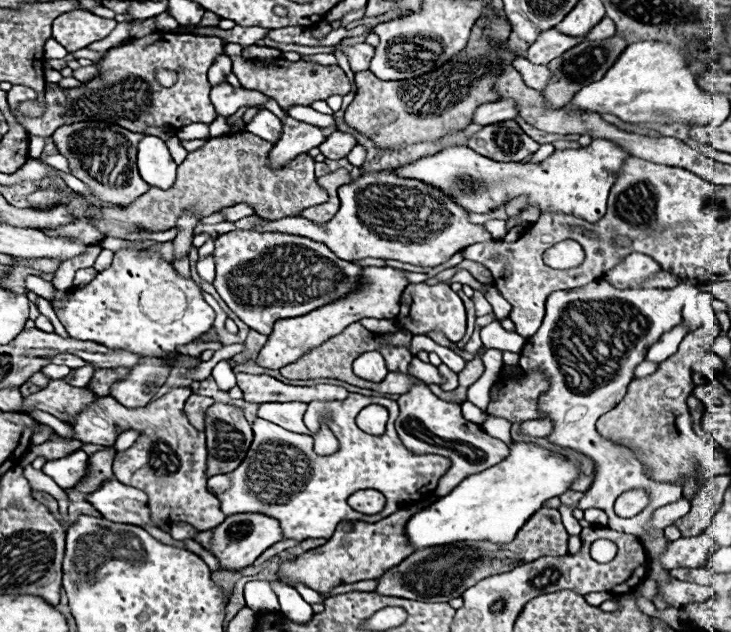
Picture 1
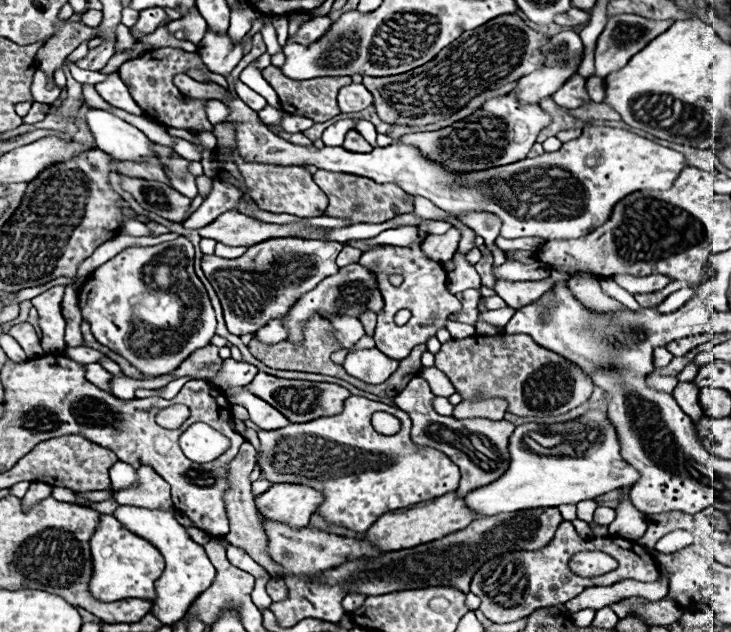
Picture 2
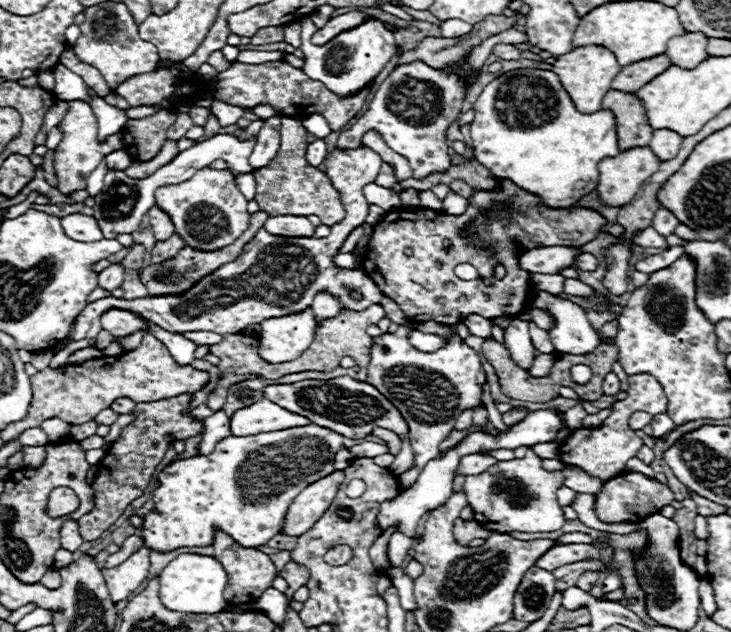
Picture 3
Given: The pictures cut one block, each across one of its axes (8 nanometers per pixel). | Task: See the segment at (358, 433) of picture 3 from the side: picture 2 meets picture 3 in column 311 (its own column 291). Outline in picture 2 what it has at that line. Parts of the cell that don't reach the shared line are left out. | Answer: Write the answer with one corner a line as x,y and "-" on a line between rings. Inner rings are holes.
258,372
256,378
244,386
248,392
256,394
258,398
264,398
270,406
276,406
290,422
310,422
314,418
320,418
324,414
336,414
340,412
340,406
344,404
344,398
350,396
350,392
338,384
328,382
306,382
306,380
286,380
276,378
264,372

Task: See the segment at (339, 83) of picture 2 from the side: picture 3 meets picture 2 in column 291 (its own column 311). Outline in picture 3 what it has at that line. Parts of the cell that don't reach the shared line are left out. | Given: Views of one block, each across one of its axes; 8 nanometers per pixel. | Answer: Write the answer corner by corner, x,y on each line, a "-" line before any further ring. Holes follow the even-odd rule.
284,60
278,62
264,62
264,64
240,64
236,62
232,68
220,72
218,76
212,78
212,96
216,100
222,100
226,104
232,106
240,106
240,108
252,108
258,104
270,104
278,114
292,114
292,116
308,116
314,112
320,112
332,130
340,130
342,126
348,124
350,118
354,118
362,106
364,100
368,96
368,92
372,90
372,86
368,86
366,90
362,90
360,94
352,96
352,98
340,98
336,94
332,94
322,82
312,80
304,74
304,70
290,66

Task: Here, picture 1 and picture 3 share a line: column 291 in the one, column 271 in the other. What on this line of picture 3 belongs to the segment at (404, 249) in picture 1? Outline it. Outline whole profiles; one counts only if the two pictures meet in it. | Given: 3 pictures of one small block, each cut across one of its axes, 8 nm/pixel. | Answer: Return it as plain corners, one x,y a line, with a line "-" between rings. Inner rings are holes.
284,214
284,216
268,216
264,230
268,230
274,236
314,236
314,226
310,224
310,220
306,216
292,216
292,214

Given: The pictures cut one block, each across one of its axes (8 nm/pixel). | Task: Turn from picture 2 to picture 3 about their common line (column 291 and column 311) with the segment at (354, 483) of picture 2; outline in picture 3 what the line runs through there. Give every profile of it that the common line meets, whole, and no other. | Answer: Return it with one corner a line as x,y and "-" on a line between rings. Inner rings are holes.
308,424
276,432
260,432
252,438
224,438
216,444
214,452
208,456
192,456
168,464
158,476
156,504
154,504
156,510
142,516
144,546
116,568
102,568
102,576
112,594
112,600
120,602
128,598
148,578
150,550
170,552
184,546
206,548
214,544
216,530
224,530
244,548
258,548
266,544
270,538
280,534
284,514
288,512
288,506
292,504
296,494
300,494
304,486
334,472
334,456
342,446
344,446
344,436
328,428

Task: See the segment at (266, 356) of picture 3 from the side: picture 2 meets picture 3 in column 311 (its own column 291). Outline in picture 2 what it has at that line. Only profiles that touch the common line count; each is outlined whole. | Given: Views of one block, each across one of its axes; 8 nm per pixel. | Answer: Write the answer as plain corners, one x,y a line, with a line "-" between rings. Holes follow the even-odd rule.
348,264
344,268
340,268
334,276
324,278
324,282
320,282
320,286
316,286
316,290
304,294
304,298
300,298
300,302
296,302
296,306
292,306
290,314
284,320
284,328
288,330
288,342
292,344
300,344
304,342
304,324
314,316
322,312
328,314
340,314
340,316
354,316
358,318
362,312
380,312
384,308
384,300
378,288
378,280
376,274
372,270
368,270
366,266
360,264

